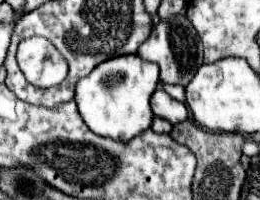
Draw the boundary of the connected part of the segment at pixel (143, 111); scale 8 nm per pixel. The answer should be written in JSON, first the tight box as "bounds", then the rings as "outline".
{"bounds":[74,55,159,141],"outline":[[[121,55],[99,63],[75,88],[74,99],[85,125],[113,141],[131,141],[141,131],[149,129],[153,123],[153,111],[149,99],[159,83],[159,67],[155,63],[143,61],[139,55]]]}

